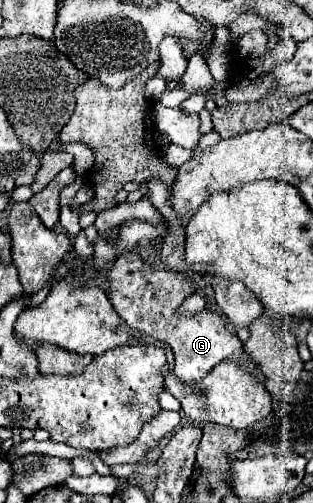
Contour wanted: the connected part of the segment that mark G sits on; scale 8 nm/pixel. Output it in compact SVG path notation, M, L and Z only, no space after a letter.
M124 252L110 268L108 286L110 286L110 302L114 310L130 328L136 328L172 348L176 358L174 374L182 382L202 380L206 372L210 372L212 366L222 360L248 358L242 342L238 340L238 336L226 330L220 314L214 314L206 308L194 316L178 314L178 308L184 304L184 300L198 292L188 274L180 274L172 270L154 270L140 258L140 254Z

